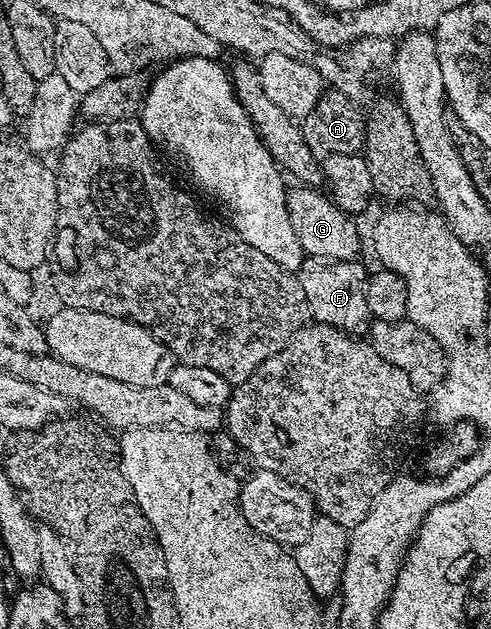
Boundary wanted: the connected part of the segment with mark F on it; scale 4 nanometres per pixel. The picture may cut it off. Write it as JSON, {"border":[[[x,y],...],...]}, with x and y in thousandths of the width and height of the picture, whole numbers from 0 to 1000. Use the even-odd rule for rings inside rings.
{"border":[[[656,415],[648,424],[625,423],[613,432],[615,458],[619,459],[619,472],[627,490],[627,501],[637,512],[666,514],[672,520],[682,520],[686,526],[703,528],[707,533],[729,536],[739,529],[745,514],[756,512],[754,499],[749,498],[749,479],[745,477],[745,452],[741,445],[747,442],[749,431],[735,424],[735,417],[719,418],[682,418],[678,415]]]}

